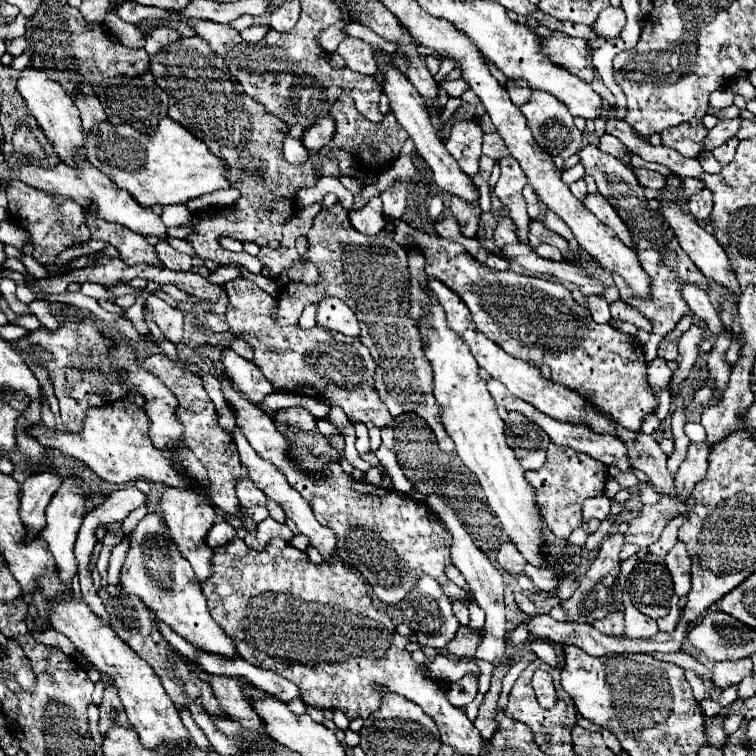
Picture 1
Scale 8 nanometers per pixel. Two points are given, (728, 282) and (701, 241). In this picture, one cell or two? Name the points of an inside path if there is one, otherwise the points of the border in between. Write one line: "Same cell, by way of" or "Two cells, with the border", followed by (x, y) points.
Same cell, by way of (714, 262)

